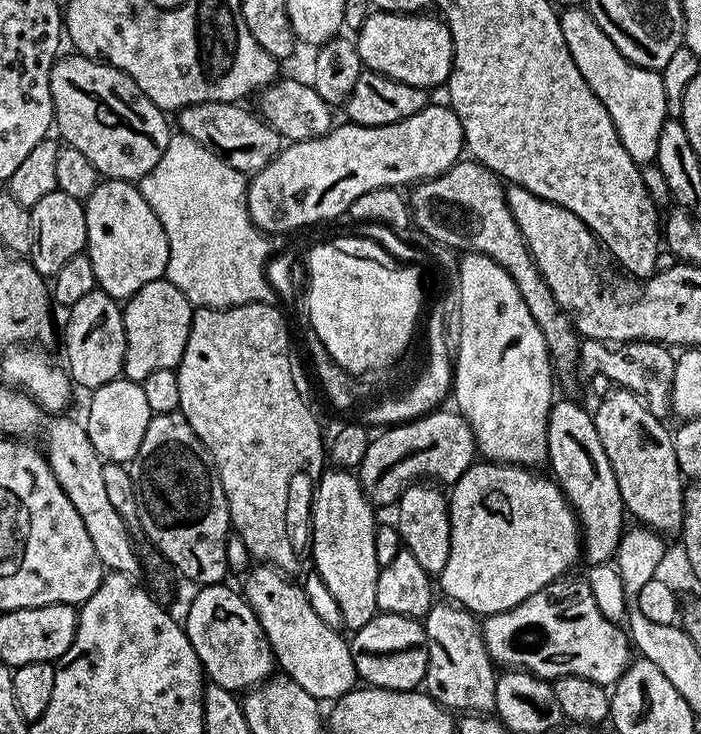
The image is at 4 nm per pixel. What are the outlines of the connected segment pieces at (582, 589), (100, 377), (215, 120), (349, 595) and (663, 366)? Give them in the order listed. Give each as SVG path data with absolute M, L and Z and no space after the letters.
M571 576L547 584L542 590L530 594L530 598L526 598L510 610L483 617L484 645L493 664L504 670L532 672L549 682L563 676L577 676L590 678L590 682L598 682L605 686L616 683L616 679L623 674L630 663L630 655L628 656L630 637L621 625L619 628L600 609L591 586L582 577Z
M102 291L85 294L79 302L74 302L68 309L68 321L64 324L64 356L68 359L66 371L75 387L95 390L106 386L106 382L121 379L126 358L126 326L124 310L110 294Z
M198 102L180 109L178 119L179 131L183 135L194 138L194 142L206 146L206 150L218 154L218 158L234 166L234 170L245 174L262 170L280 153L282 147L282 137L255 111L247 112L239 103Z
M333 467L332 472L325 471L323 475L315 481L316 493L312 496L312 554L310 550L310 560L312 556L312 564L314 567L315 575L322 578L322 582L326 582L326 586L330 590L330 594L334 594L334 602L338 602L338 610L342 612L342 622L344 628L348 630L355 630L366 626L366 622L370 622L370 618L378 615L376 607L376 599L378 598L378 574L380 573L381 566L375 558L375 532L378 525L378 518L376 518L374 505L366 498L366 494L360 485L360 477L355 471L345 470L343 468Z
M583 339L580 344L578 368L588 378L594 374L602 374L603 377L610 378L613 385L646 400L652 414L665 419L666 414L671 411L673 378L677 361L671 352L673 351L669 347L656 341L632 340L630 343L622 343L606 339Z

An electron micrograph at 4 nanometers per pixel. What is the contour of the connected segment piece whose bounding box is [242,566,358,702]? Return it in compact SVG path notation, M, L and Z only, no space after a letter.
M256 566L243 577L242 595L265 631L279 671L298 682L315 700L334 702L358 684L349 641L345 637L343 640L337 629L326 626L326 622L314 614L303 587L292 580L295 579L275 567Z

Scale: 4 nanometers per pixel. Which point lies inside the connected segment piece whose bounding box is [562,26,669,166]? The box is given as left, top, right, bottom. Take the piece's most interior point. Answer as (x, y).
(635, 97)

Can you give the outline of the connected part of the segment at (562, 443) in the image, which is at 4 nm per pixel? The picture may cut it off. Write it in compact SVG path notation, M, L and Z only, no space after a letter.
M557 399L552 405L548 415L548 429L546 430L546 446L548 447L547 467L552 467L550 471L551 479L556 481L564 497L568 499L568 504L572 511L576 513L576 518L580 526L582 537L582 556L592 564L604 564L615 557L620 549L620 540L626 531L625 506L622 494L618 490L618 480L614 474L614 468L610 464L606 451L602 448L601 439L598 436L598 429L593 420L593 413L575 404L572 400Z

